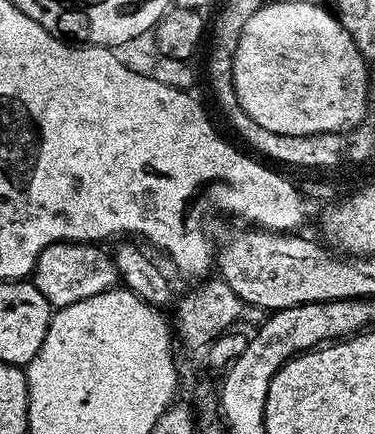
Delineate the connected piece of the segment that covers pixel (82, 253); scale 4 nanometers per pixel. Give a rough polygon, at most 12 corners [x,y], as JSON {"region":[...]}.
{"region":[[68,240],[41,250],[33,283],[52,309],[120,283],[112,253]]}

